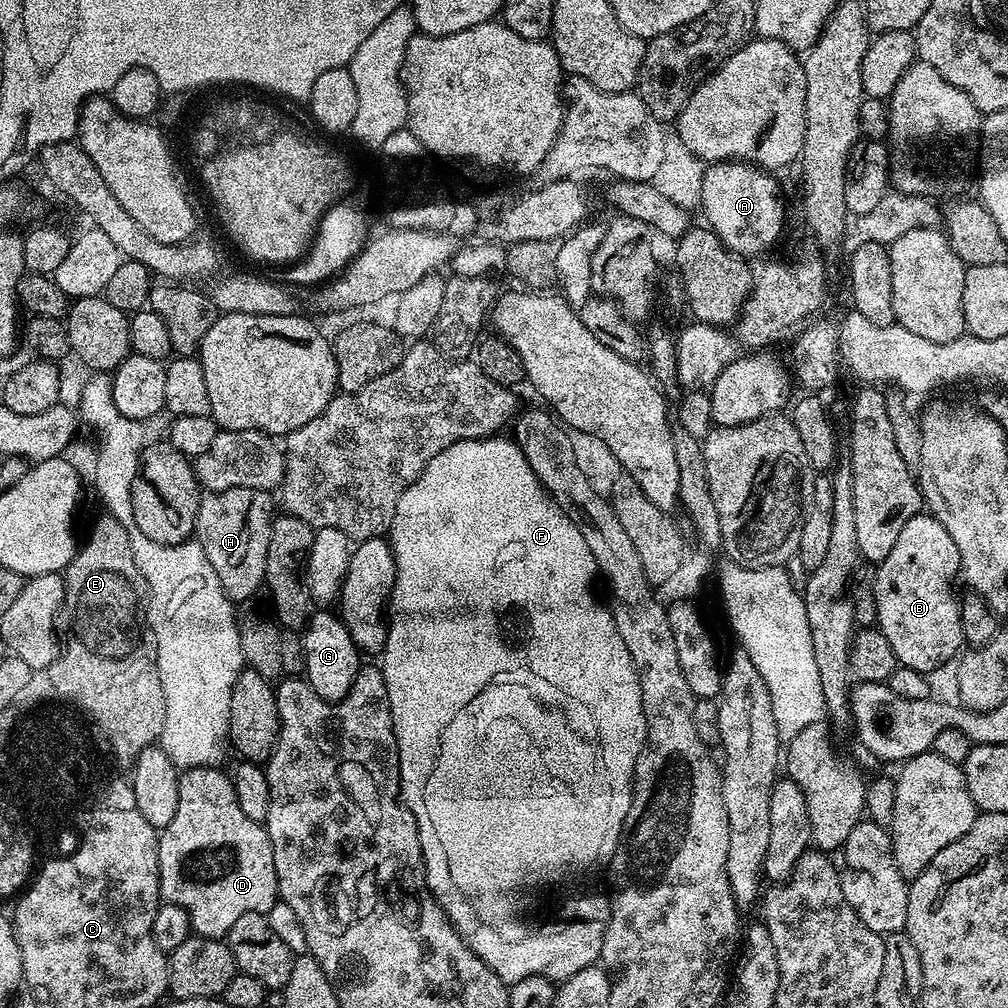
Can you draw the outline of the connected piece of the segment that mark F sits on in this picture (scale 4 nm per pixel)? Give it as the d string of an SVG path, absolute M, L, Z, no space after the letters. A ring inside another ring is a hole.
M493 434L485 436L482 440L459 440L450 446L446 446L446 450L442 450L442 454L434 454L434 458L430 458L426 470L422 470L422 474L402 494L402 498L398 498L398 506L394 510L392 526L386 533L392 546L392 557L396 563L396 581L392 587L390 597L390 619L387 621L388 637L382 653L382 659L384 659L382 667L386 678L386 694L390 694L390 714L394 722L394 734L398 742L398 754L400 756L400 794L404 807L410 809L416 819L420 845L424 855L424 871L428 877L429 892L436 897L440 907L448 913L450 922L455 926L457 934L466 941L471 949L476 950L478 956L505 983L513 984L521 981L522 978L539 975L548 976L554 982L563 982L570 979L574 974L578 974L578 970L593 967L599 961L596 959L602 956L604 952L604 932L608 928L610 915L609 901L605 897L603 900L600 896L591 896L588 892L582 893L581 896L575 896L572 892L556 892L548 900L548 912L550 915L556 916L564 908L564 916L568 920L555 920L552 916L536 916L535 910L532 909L532 899L535 898L536 891L539 888L548 888L551 884L561 884L564 888L570 887L571 884L584 884L588 880L587 872L594 871L599 864L600 867L607 865L618 843L618 833L624 828L626 814L630 814L636 763L640 757L640 751L648 743L648 727L646 726L646 714L642 706L640 683L638 682L636 667L632 661L632 655L630 650L626 650L626 642L622 642L622 638L618 634L609 605L607 603L600 604L599 598L596 597L596 580L598 584L596 559L594 554L590 554L590 546L586 546L586 538L582 534L582 530L554 503L546 489L540 485L540 479L536 477L534 470L530 470L530 462L526 462L520 445L516 443L515 439L503 440L502 437L503 435ZM467 912L481 920L480 936L468 925L468 920L464 917Z

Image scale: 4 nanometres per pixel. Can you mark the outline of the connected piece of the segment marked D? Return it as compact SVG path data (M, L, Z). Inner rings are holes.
M213 766L189 768L180 772L178 810L174 810L174 818L158 836L161 897L167 903L182 906L188 915L191 931L198 936L208 936L211 940L227 937L230 926L234 926L242 914L267 914L278 903L274 850L267 827L242 814L242 806L238 806L238 794L234 794L231 775L220 770Z

